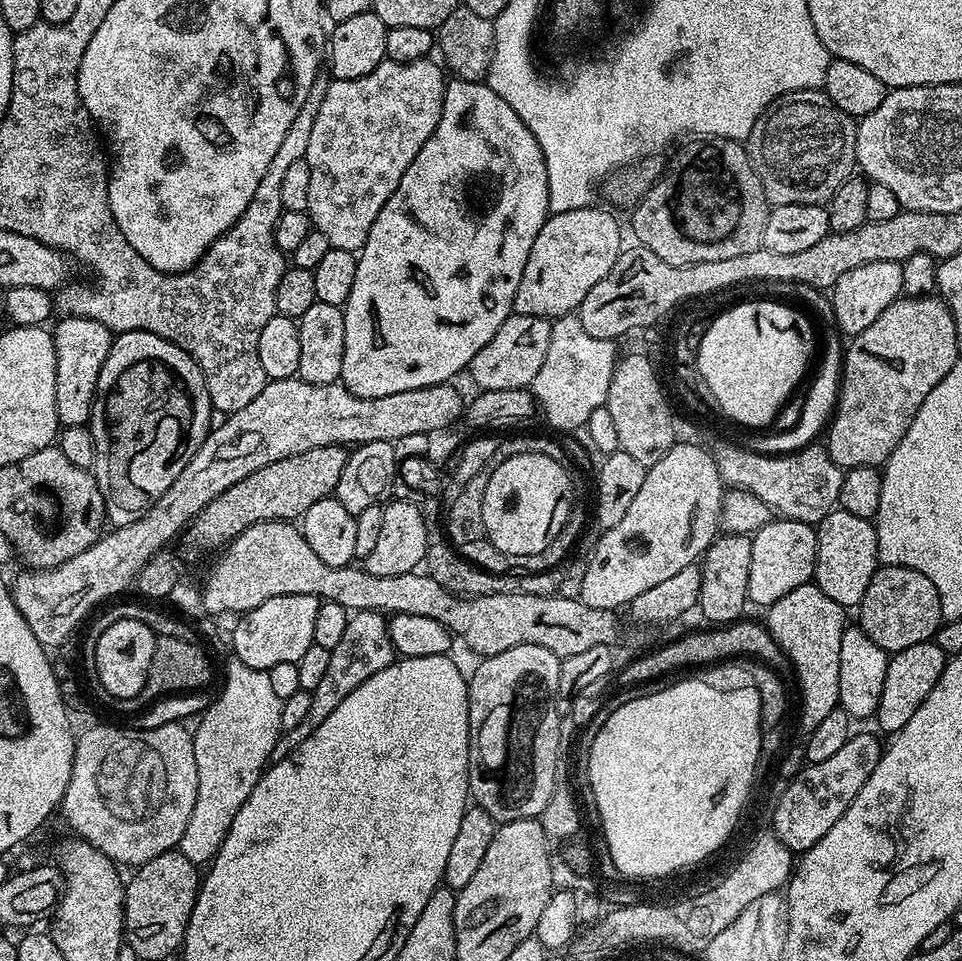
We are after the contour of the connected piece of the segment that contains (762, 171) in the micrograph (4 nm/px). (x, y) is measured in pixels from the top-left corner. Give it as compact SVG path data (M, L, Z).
M794 92L775 100L754 122L746 147L752 159L754 170L762 182L769 205L777 204L818 204L827 205L834 190L842 186L853 175L856 163L857 121L837 110L827 99L811 100L811 95Z

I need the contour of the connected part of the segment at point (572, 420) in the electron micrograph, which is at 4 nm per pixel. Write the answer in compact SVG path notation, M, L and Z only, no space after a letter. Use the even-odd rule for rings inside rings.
M579 315L557 317L552 323L550 350L546 362L538 370L538 378L530 386L536 397L539 411L556 428L583 429L588 419L607 402L612 375L618 363L617 343L613 340L594 338L584 328Z

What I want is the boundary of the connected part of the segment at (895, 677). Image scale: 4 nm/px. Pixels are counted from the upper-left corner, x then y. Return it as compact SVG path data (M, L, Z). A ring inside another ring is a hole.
M932 640L918 642L914 646L906 646L906 650L891 653L886 666L886 682L882 685L882 698L878 698L878 710L874 717L874 723L881 728L881 733L900 732L902 726L914 718L918 706L926 702L926 694L934 690L945 663L944 651Z

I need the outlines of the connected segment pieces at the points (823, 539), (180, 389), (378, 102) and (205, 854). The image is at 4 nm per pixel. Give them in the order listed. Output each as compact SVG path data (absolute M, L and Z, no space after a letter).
M837 510L826 514L826 518L815 525L815 529L818 550L814 583L822 590L822 594L826 594L826 598L834 598L834 602L838 602L845 610L855 609L862 602L866 586L870 586L870 578L874 578L880 559L875 523Z
M121 332L113 339L110 354L106 354L106 362L102 362L102 374L98 374L90 421L96 447L94 475L109 525L121 528L130 522L138 522L138 518L170 490L170 482L186 470L186 462L190 462L198 446L202 446L207 438L212 416L214 409L204 375L198 362L194 362L186 350L149 332Z
M385 58L378 67L370 70L370 74L366 74L362 78L332 80L329 83L326 94L322 98L322 106L318 106L318 118L314 118L314 126L310 129L310 146L306 146L304 160L310 166L310 202L307 214L312 219L313 229L326 234L326 242L330 242L332 248L359 253L370 234L370 226L374 226L374 218L378 218L378 214L382 210L382 206L386 206L390 194L394 194L394 190L398 190L398 182L402 182L402 174L406 174L406 170L410 170L410 162L414 162L414 158L418 158L418 150L422 150L422 146L426 146L426 142L434 134L442 114L446 83L445 69L439 63L437 64L432 61L432 58L415 60L405 64Z
M229 659L224 689L199 717L200 725L192 732L194 762L198 766L198 798L190 810L190 822L178 845L178 851L197 866L211 865L218 854L234 814L250 798L250 790L272 760L272 751L282 731L284 701L274 694L268 671L254 670L241 660Z

